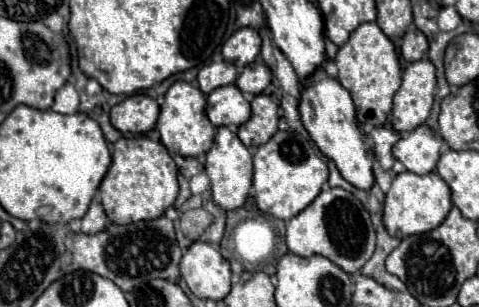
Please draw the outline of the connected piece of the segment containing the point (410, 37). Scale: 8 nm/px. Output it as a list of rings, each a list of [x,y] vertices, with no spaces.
[[[411,26],[405,36],[403,36],[403,44],[401,44],[401,56],[409,62],[415,62],[415,60],[421,60],[425,54],[427,54],[427,38],[421,30],[417,30],[415,26]]]

